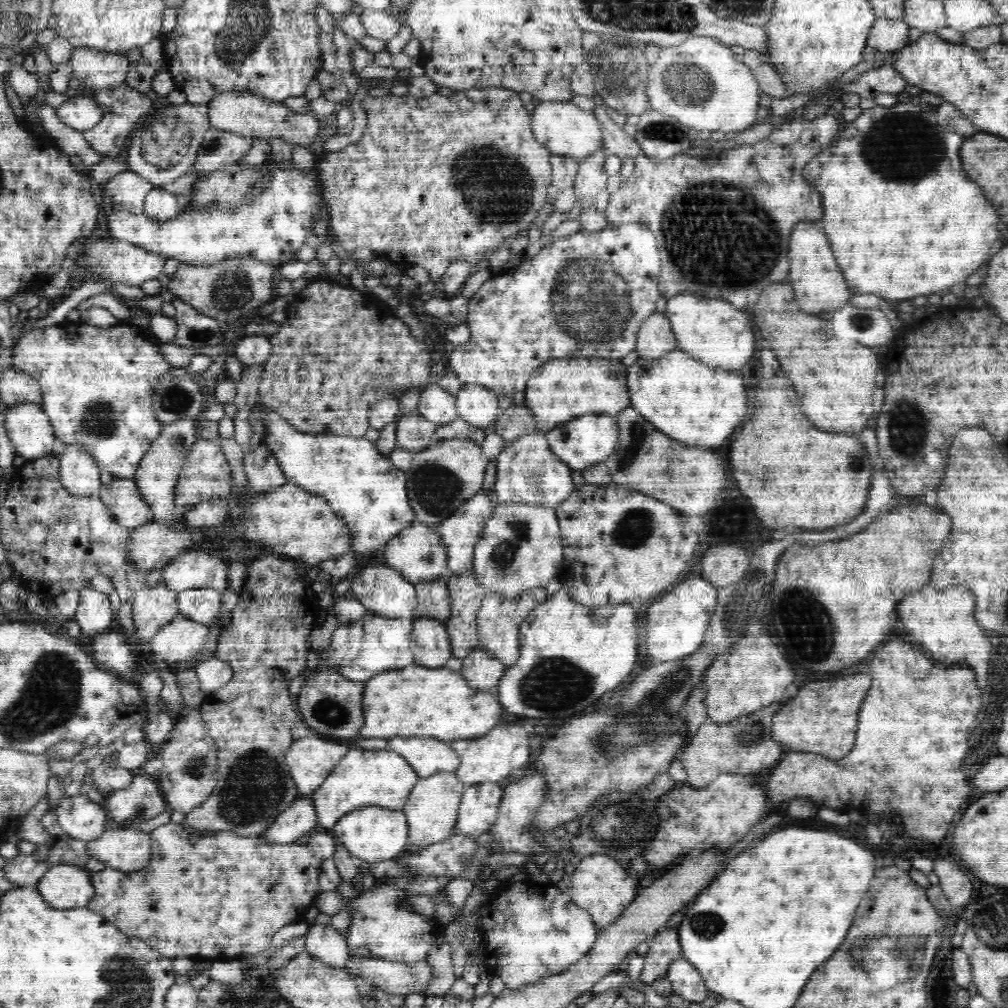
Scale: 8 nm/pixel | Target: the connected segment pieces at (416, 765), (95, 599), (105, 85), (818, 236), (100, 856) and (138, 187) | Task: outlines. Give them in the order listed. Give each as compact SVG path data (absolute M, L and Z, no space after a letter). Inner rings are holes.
M392 736L388 748L400 753L420 779L436 772L456 772L460 757L450 743L430 736Z
M85 585L80 590L80 604L77 604L75 621L79 624L81 631L104 632L110 628L110 622L115 619L108 595L100 592L92 585Z
M78 48L74 50L70 60L73 79L81 82L81 86L90 93L118 87L125 82L131 67L126 55Z
M812 222L795 224L789 240L788 258L790 258L790 284L794 286L794 302L802 312L833 312L848 304L850 288L844 282L842 272L836 266L830 243L822 228Z
M131 828L106 829L96 840L87 841L94 859L123 872L142 870L150 860L151 837Z
M125 170L109 180L103 195L108 196L112 203L123 204L123 208L130 208L138 213L143 212L146 196L154 188L139 173Z

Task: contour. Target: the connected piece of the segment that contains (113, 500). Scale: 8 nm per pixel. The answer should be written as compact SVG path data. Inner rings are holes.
M114 477L110 483L103 484L100 487L98 495L107 506L107 509L115 518L116 522L128 530L134 530L140 525L146 525L153 521L151 508L142 498L134 478L126 479L124 477Z

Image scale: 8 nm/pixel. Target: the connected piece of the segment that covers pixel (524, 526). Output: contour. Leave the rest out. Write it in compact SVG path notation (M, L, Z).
M496 501L495 514L484 523L480 540L475 544L473 563L479 584L494 589L508 599L524 589L546 587L562 566L564 550L559 514L554 508L524 503L502 504Z

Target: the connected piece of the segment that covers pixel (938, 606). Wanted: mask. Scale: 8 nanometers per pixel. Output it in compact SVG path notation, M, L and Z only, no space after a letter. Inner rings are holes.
M924 586L918 592L912 592L900 602L896 608L900 622L910 630L904 636L910 644L920 644L934 660L942 664L968 664L976 672L979 688L988 686L988 664L992 644L988 640L988 632L974 618L974 596L964 586L952 586L946 590L936 590L932 586Z

